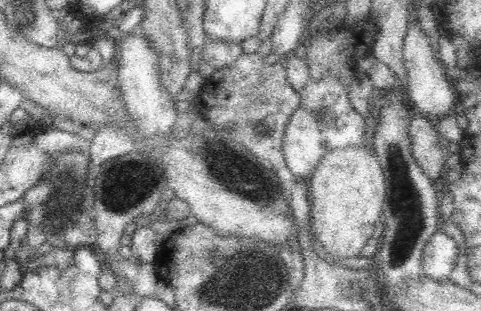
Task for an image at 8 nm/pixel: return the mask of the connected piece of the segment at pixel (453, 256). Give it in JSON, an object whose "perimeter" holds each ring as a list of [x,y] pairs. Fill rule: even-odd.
{"perimeter":[[[439,229],[431,235],[421,253],[421,271],[439,281],[447,279],[457,263],[458,248],[451,235]]]}

